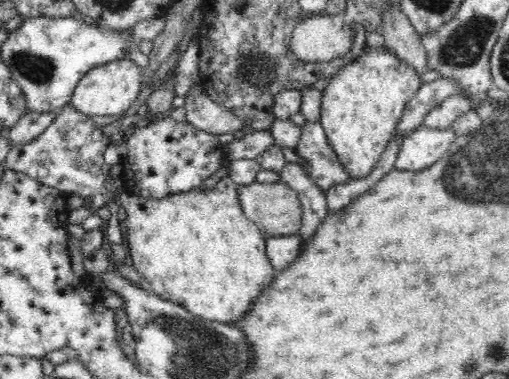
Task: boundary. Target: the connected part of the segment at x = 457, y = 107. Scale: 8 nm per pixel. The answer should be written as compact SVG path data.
M451 95L425 115L422 125L431 129L447 129L459 116L469 110L471 110L471 104L467 96Z

